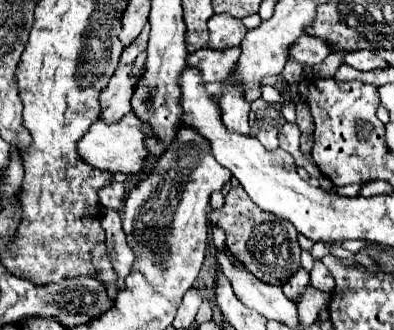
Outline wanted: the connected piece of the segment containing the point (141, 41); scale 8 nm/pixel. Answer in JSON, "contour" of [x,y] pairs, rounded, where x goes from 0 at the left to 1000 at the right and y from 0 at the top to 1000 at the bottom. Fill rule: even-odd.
{"contour":[[[368,76],[363,94],[358,94],[358,106],[312,155],[312,167],[307,167],[302,182],[302,197],[330,197],[332,185],[338,185],[338,173],[348,173],[358,155],[373,148],[373,124],[378,124],[378,76]]]}

